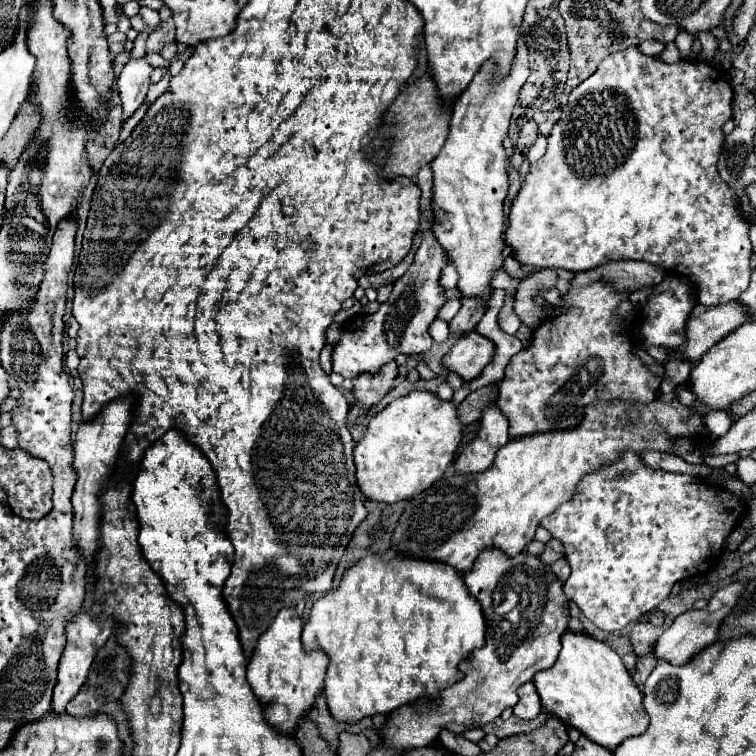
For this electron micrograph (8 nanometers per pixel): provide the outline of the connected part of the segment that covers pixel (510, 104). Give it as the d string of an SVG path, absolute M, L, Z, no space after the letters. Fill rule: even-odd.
M523 36L517 38L515 56L511 62L511 70L505 76L497 74L497 66L493 62L485 62L483 68L475 74L471 84L455 98L449 138L433 160L433 200L435 200L435 236L441 246L447 250L449 260L459 270L459 284L463 296L481 296L489 298L491 294L491 274L503 264L505 258L505 242L503 242L503 200L507 196L507 154L503 148L503 140L507 136L511 112L517 104L517 96L525 80L529 78L529 60Z

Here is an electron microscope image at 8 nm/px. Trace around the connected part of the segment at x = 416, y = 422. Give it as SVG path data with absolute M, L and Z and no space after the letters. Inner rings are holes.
M413 390L407 396L393 400L383 412L371 418L363 438L357 442L353 452L357 466L357 484L369 500L393 504L405 498L413 498L415 494L421 494L423 490L433 486L439 478L443 478L443 474L447 472L449 464L455 458L461 438L463 438L463 422L459 406L447 404L447 400L441 400L433 392Z

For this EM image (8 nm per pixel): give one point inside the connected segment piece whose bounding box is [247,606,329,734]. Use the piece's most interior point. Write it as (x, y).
(286, 677)

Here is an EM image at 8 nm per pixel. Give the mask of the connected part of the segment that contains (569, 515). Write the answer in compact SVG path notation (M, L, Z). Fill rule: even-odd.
M625 452L619 462L583 478L575 498L543 518L541 526L547 528L553 538L561 540L565 548L571 566L571 576L565 582L569 600L575 602L597 628L615 632L655 610L659 602L669 596L675 582L707 572L721 554L723 540L737 526L741 514L743 508L733 494L707 488L707 484L687 474L653 470L639 454Z

